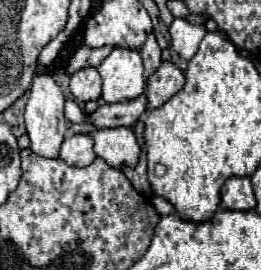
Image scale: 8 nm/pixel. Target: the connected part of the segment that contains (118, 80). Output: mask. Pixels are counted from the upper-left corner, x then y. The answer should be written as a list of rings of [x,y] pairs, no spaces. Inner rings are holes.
[[[113,49],[97,67],[103,79],[101,97],[105,103],[137,99],[145,91],[145,75],[139,51]]]

